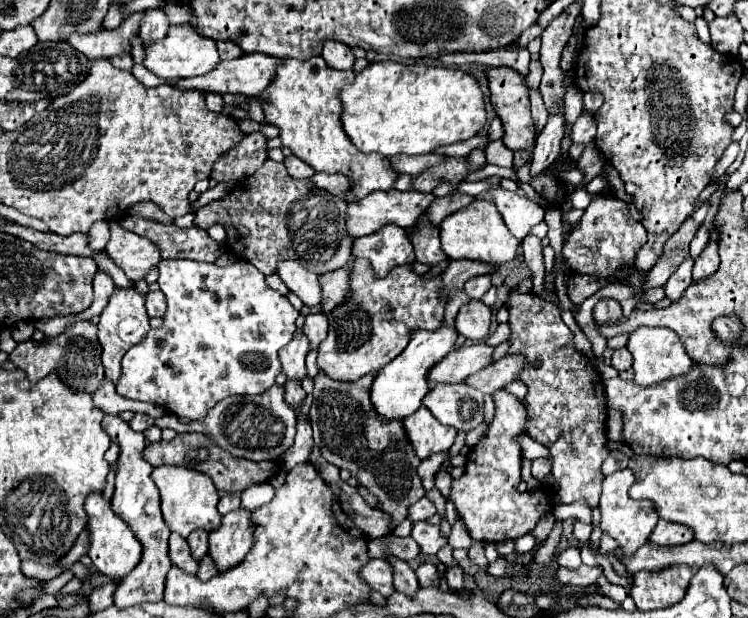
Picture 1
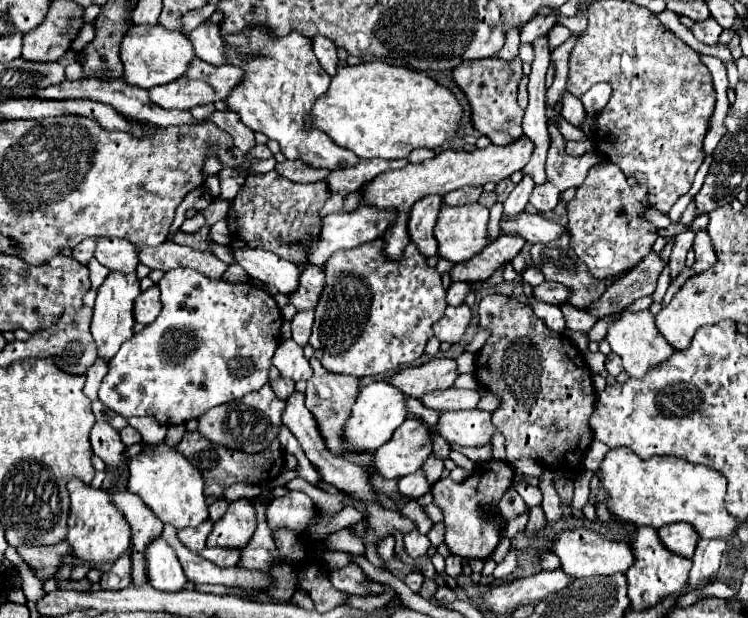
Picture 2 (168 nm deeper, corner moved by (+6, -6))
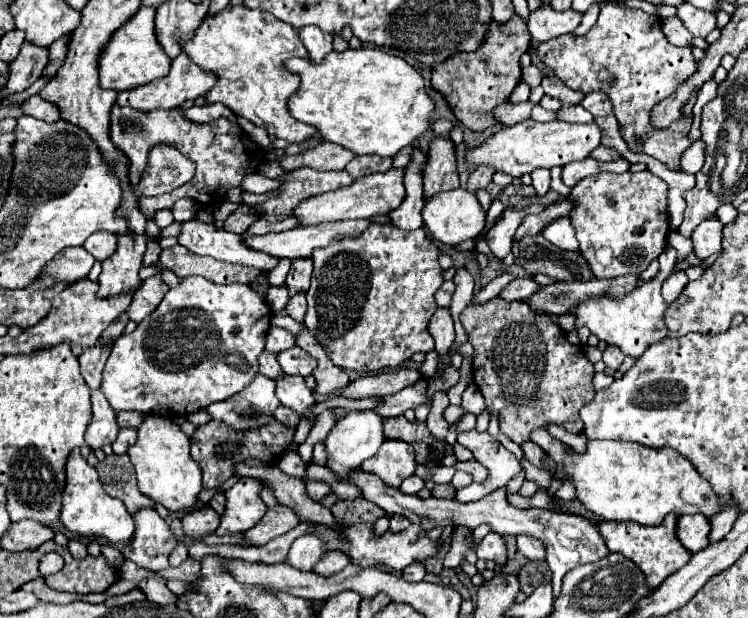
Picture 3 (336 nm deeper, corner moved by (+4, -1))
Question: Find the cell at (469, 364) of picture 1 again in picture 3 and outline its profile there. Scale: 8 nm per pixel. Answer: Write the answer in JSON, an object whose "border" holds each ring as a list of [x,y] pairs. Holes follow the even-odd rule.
{"border":[[[399,367],[399,369],[391,369],[391,371],[385,371],[385,373],[367,375],[367,377],[361,377],[357,381],[351,381],[343,389],[343,395],[351,397],[351,399],[393,395],[393,393],[403,391],[405,387],[411,387],[413,383],[417,383],[417,379],[423,379],[421,371]]]}

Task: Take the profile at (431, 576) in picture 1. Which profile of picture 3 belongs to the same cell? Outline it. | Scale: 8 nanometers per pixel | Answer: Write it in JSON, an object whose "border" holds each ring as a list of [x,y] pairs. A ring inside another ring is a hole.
{"border":[[[413,563],[403,569],[403,579],[407,581],[423,581],[425,577],[425,565],[423,563]]]}

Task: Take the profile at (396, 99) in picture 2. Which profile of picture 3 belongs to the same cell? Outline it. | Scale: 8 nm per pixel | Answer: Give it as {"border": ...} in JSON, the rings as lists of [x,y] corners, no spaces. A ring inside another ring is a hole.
{"border":[[[347,49],[343,53],[331,51],[319,65],[305,59],[289,59],[285,67],[301,75],[299,91],[289,99],[289,113],[297,121],[317,127],[325,141],[337,143],[353,151],[355,155],[375,153],[381,157],[393,157],[405,145],[413,145],[431,127],[435,101],[425,91],[423,75],[401,57],[395,57],[381,49]]]}

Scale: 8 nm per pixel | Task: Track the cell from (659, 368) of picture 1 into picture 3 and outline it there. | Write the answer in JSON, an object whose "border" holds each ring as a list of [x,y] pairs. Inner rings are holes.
{"border":[[[667,247],[657,259],[661,263],[659,275],[653,281],[643,283],[641,287],[637,287],[629,295],[625,295],[623,299],[595,297],[595,299],[585,299],[583,303],[579,303],[579,307],[575,307],[575,311],[573,311],[573,315],[577,317],[577,327],[587,325],[589,331],[593,335],[597,335],[601,341],[607,341],[609,345],[617,345],[625,355],[635,357],[635,359],[641,357],[653,343],[663,341],[667,337],[663,313],[669,305],[661,297],[661,283],[669,277],[669,273],[675,265],[675,259],[677,259],[677,251],[673,247]]]}

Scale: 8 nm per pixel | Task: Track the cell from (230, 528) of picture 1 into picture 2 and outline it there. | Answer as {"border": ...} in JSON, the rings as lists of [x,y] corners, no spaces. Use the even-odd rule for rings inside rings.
{"border":[[[239,498],[229,504],[225,516],[215,522],[207,546],[219,548],[245,548],[257,528],[257,512],[251,500]]]}

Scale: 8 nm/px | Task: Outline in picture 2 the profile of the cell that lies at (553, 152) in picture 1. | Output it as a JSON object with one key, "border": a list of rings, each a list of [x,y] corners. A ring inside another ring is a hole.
{"border":[[[523,178],[521,184],[515,186],[515,190],[509,194],[509,198],[503,202],[503,218],[515,218],[517,214],[521,214],[525,210],[525,204],[529,200],[529,194],[533,190],[533,180],[531,178]]]}

